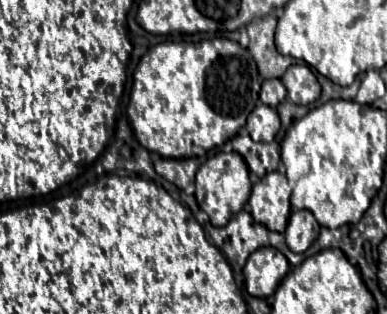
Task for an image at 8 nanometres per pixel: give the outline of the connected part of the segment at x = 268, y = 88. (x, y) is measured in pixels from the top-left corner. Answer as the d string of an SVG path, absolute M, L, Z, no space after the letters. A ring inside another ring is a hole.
M279 79L263 81L263 87L261 87L261 101L263 103L267 103L269 107L277 107L285 97L287 97L287 91Z

